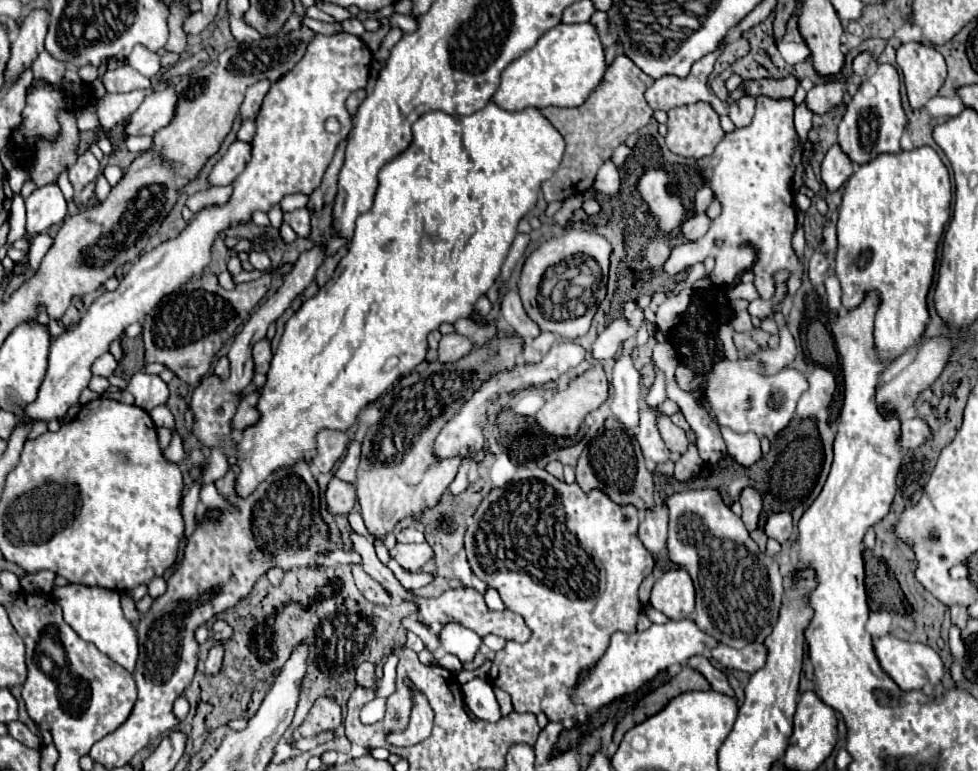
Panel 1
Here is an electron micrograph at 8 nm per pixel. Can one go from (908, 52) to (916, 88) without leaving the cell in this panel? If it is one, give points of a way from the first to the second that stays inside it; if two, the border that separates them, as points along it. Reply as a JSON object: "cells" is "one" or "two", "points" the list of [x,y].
{"cells":"one","points":[[913,70]]}

